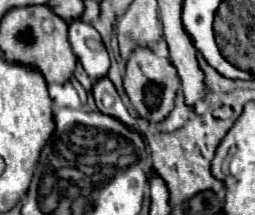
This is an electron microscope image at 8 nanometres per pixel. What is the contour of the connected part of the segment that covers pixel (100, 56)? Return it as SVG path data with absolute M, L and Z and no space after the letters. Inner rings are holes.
M73 20L69 22L69 42L75 52L75 56L81 60L87 76L97 82L107 76L109 72L109 54L103 46L103 40L99 32L83 22L83 20Z

